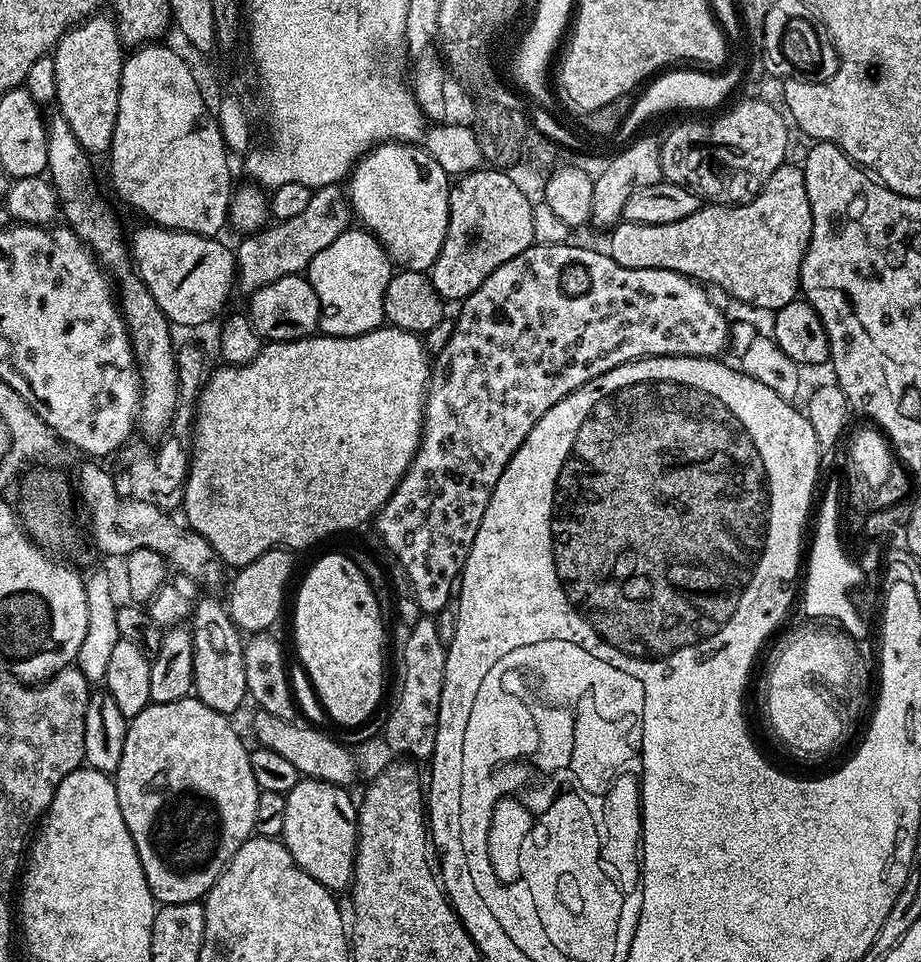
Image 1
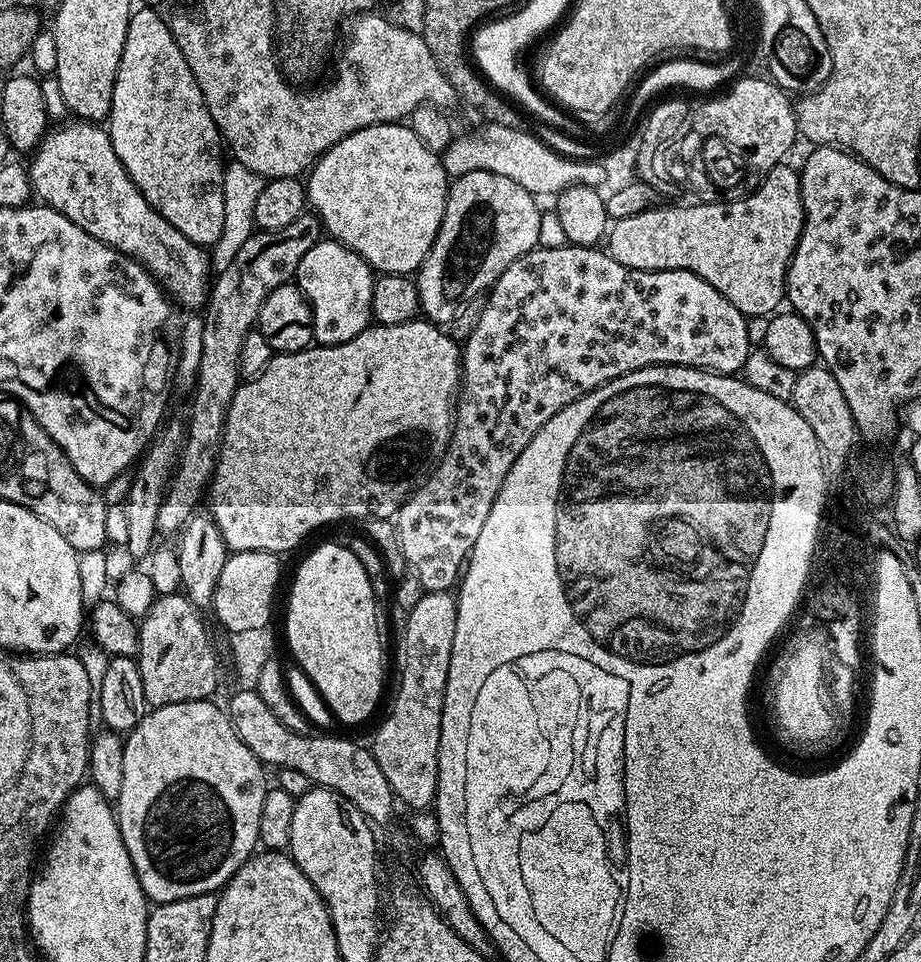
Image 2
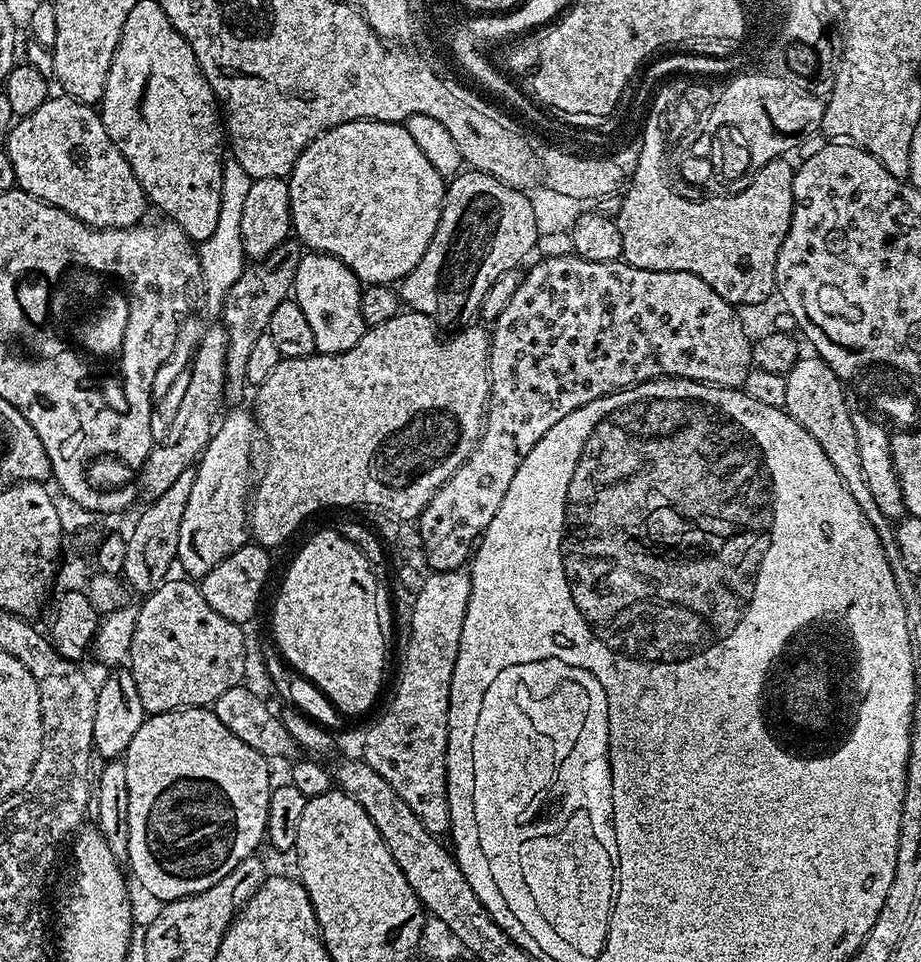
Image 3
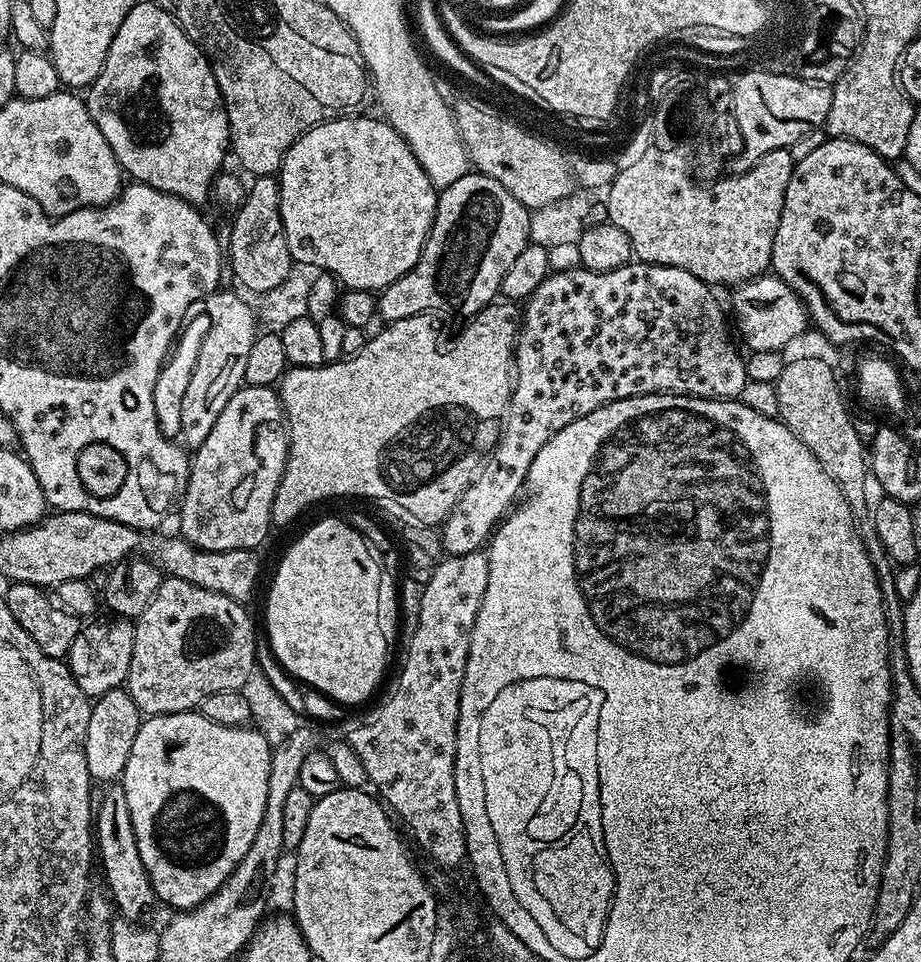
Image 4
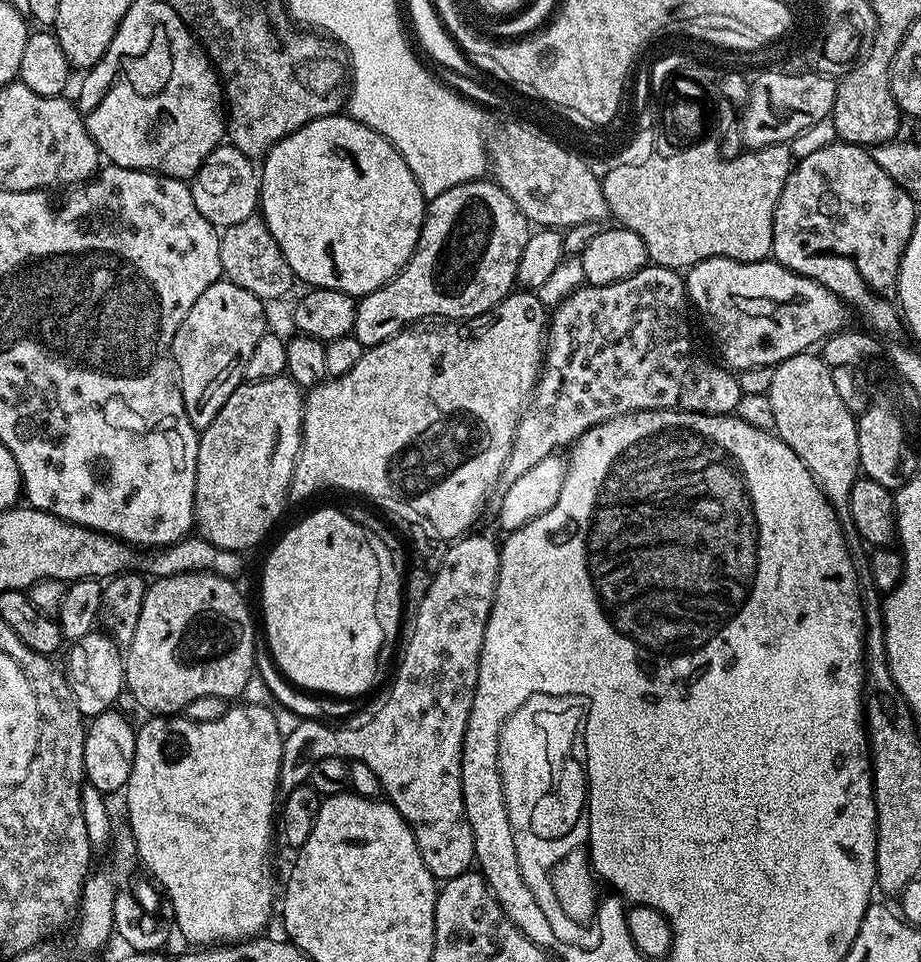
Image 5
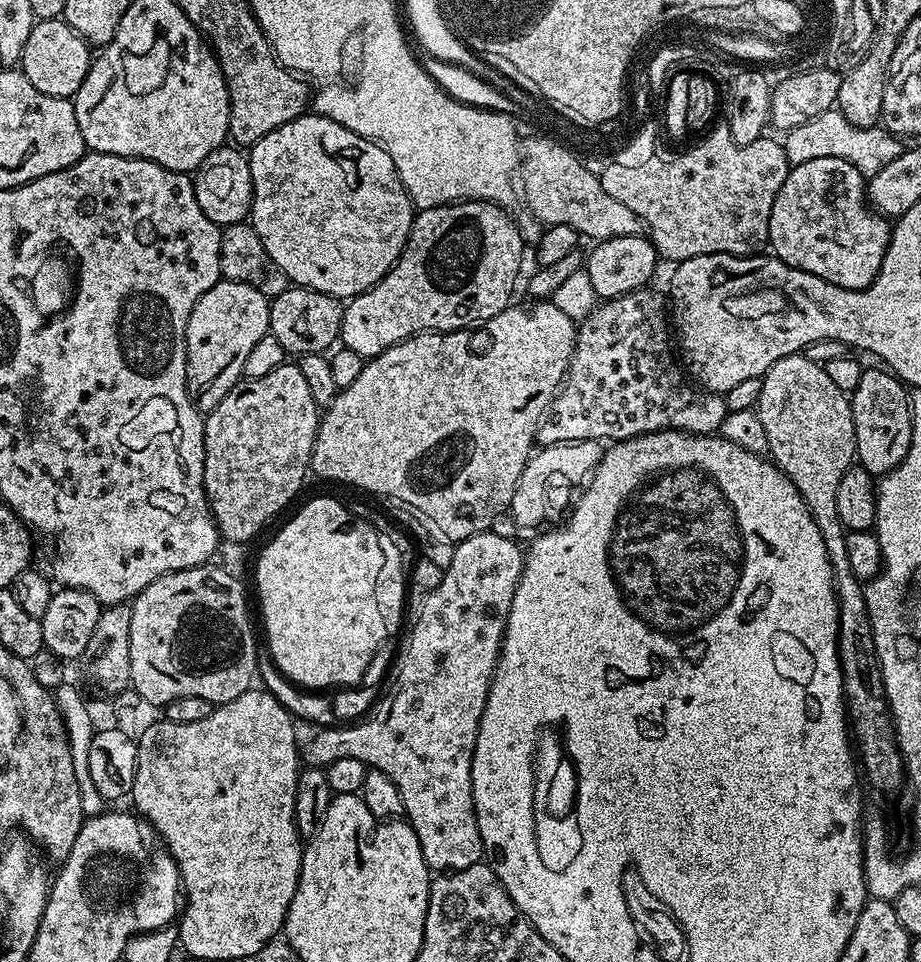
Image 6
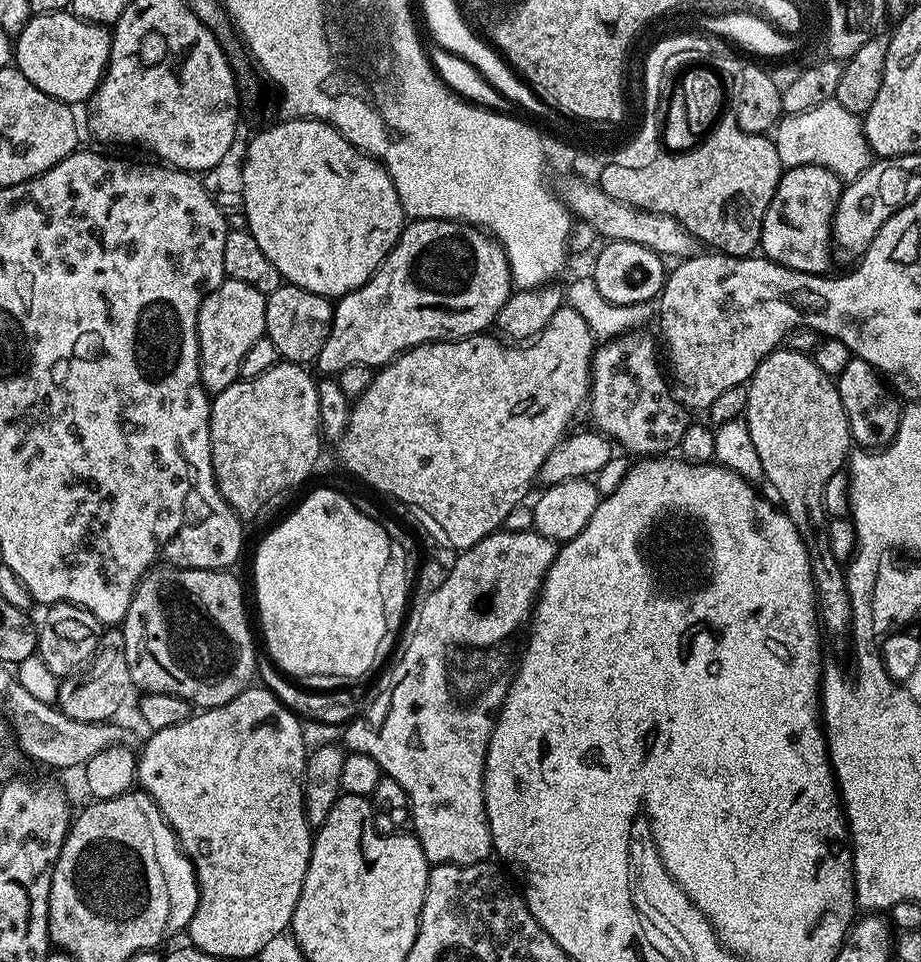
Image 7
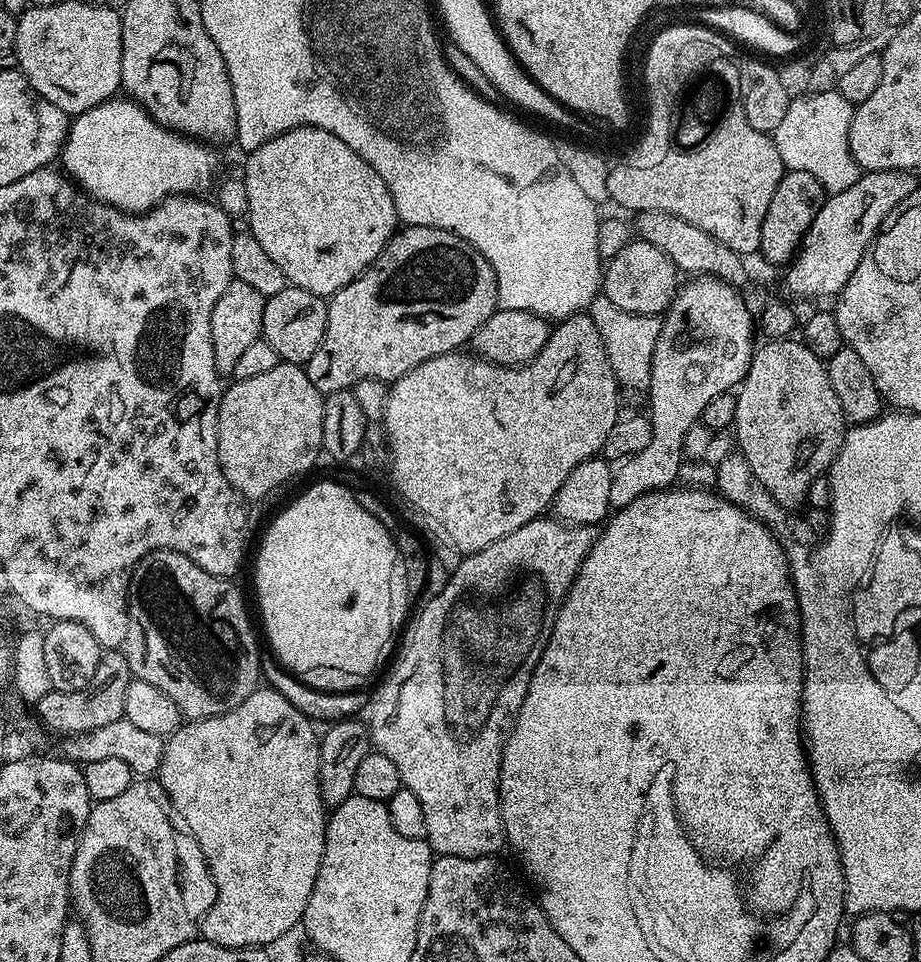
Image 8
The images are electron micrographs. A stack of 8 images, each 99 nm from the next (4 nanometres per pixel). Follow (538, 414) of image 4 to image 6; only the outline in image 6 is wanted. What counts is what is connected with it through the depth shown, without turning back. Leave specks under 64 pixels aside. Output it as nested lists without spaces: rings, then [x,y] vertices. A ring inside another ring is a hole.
[[[642,287],[636,292],[604,300],[592,309],[587,319],[579,321],[576,348],[572,351],[568,374],[536,428],[536,444],[540,448],[578,440],[619,442],[647,432],[661,432],[663,428],[677,428],[679,432],[693,434],[719,433],[723,420],[729,414],[724,397],[719,392],[705,394],[686,379],[674,355],[673,345],[672,348],[668,345],[670,320],[666,315],[665,297],[663,300],[648,291],[647,287]]]

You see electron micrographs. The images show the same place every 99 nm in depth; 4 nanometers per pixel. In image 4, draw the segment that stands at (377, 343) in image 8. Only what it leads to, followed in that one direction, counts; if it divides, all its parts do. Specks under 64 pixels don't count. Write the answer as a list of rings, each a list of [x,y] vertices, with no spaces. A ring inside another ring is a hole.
[[[469,170],[450,186],[446,186],[436,198],[436,217],[424,243],[418,262],[402,278],[398,278],[378,296],[378,316],[391,322],[436,312],[457,312],[463,318],[471,318],[497,299],[502,280],[522,250],[530,243],[529,209],[524,207],[506,186],[494,182],[494,178]]]

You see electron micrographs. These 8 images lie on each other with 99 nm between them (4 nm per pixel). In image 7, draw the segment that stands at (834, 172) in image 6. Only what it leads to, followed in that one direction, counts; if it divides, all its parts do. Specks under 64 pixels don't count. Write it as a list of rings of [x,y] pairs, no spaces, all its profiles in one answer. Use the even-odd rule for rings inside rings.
[[[822,166],[789,168],[780,177],[774,198],[762,218],[759,251],[767,259],[799,272],[827,273],[832,264],[832,219],[840,201],[842,181]]]

